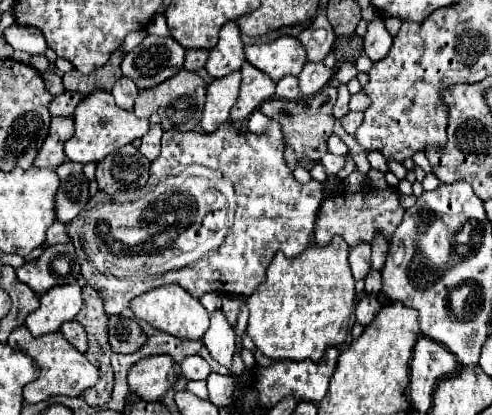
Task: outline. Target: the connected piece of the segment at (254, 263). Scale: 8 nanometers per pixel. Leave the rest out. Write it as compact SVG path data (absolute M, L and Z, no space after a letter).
M231 121L223 123L215 133L165 131L161 139L161 155L151 163L151 179L165 179L179 173L209 179L227 201L231 227L223 245L209 251L207 257L195 261L195 265L159 277L113 277L101 273L87 261L87 275L83 277L91 287L97 287L103 293L105 311L109 315L121 313L139 293L171 283L181 285L197 299L207 291L247 297L259 283L263 283L265 269L277 251L283 251L287 257L299 255L311 243L317 213L323 203L323 183L311 181L301 185L295 181L283 159L283 149L283 131L275 121L265 135L249 131L241 133Z

